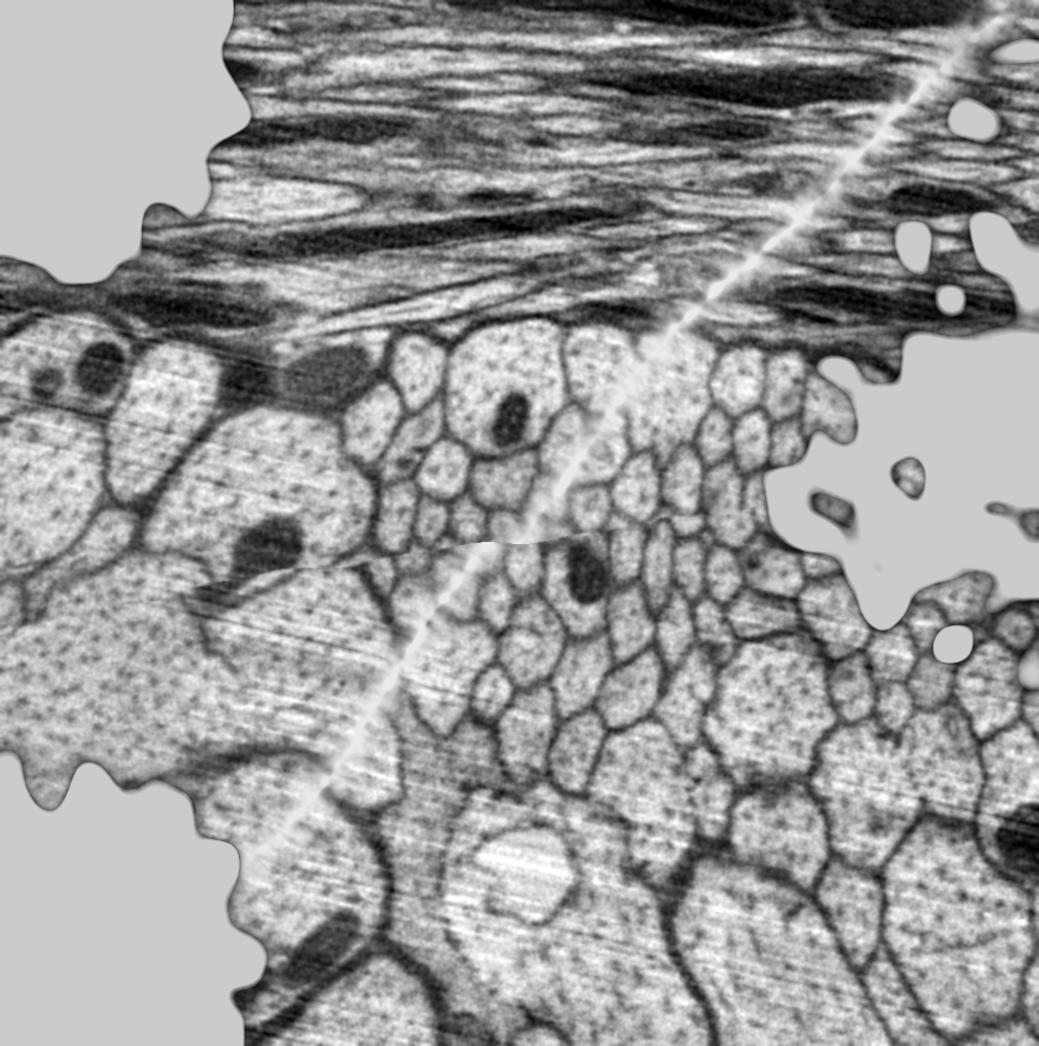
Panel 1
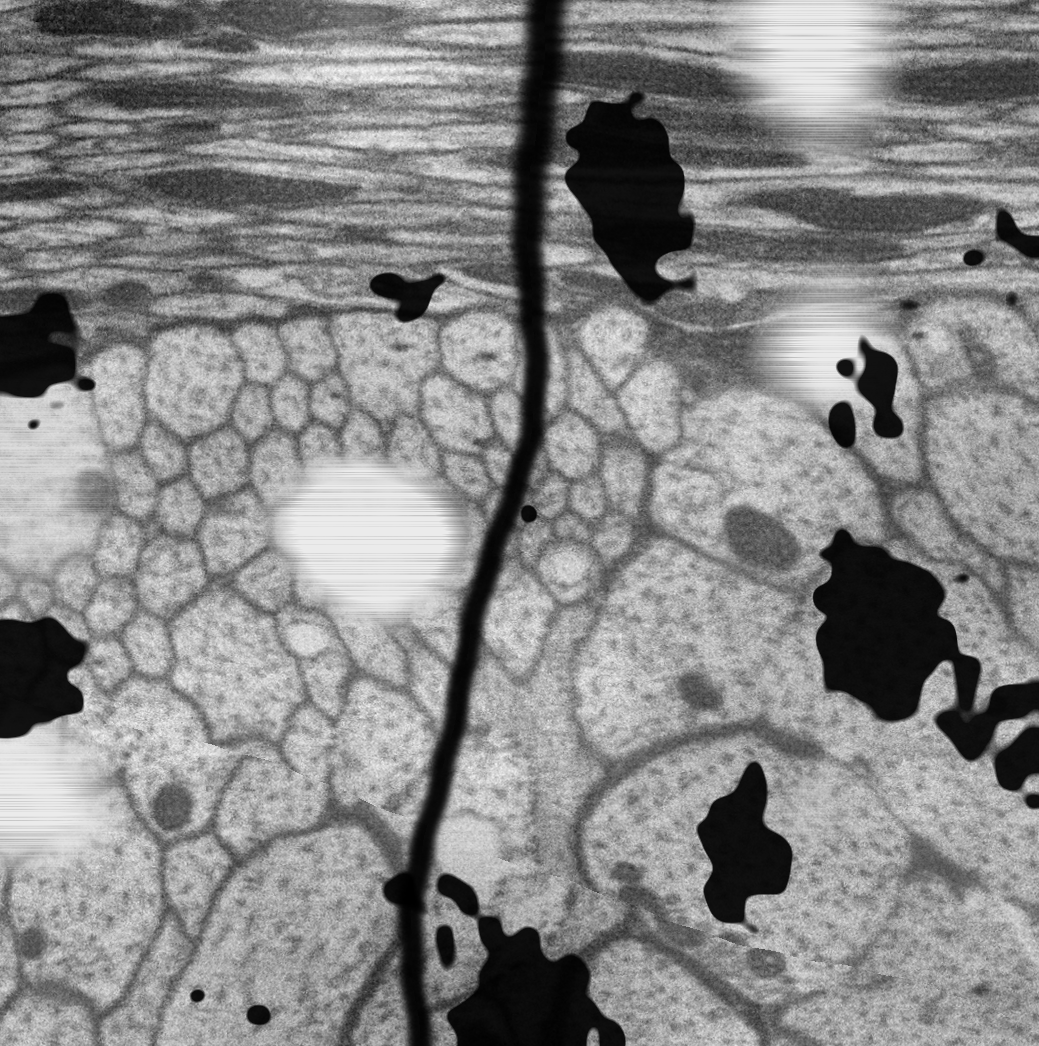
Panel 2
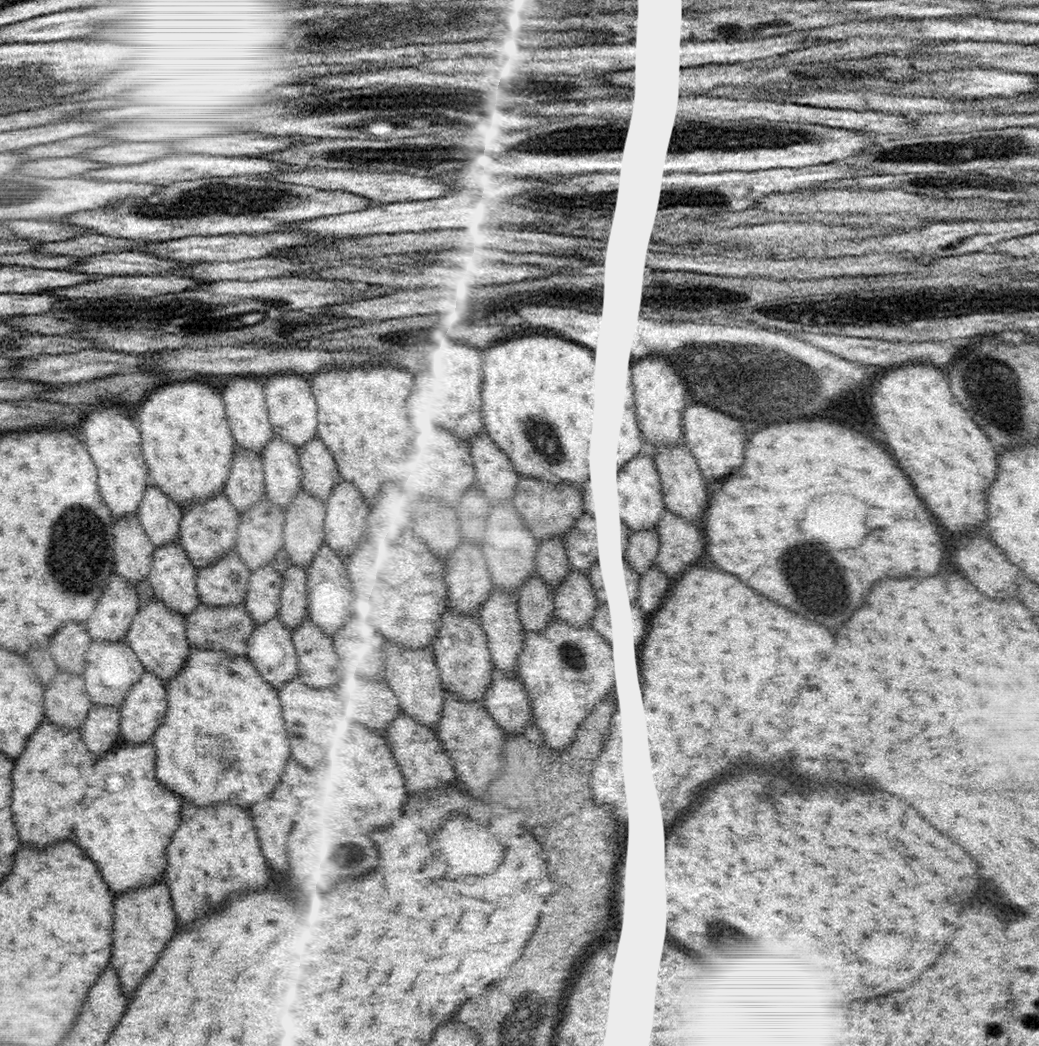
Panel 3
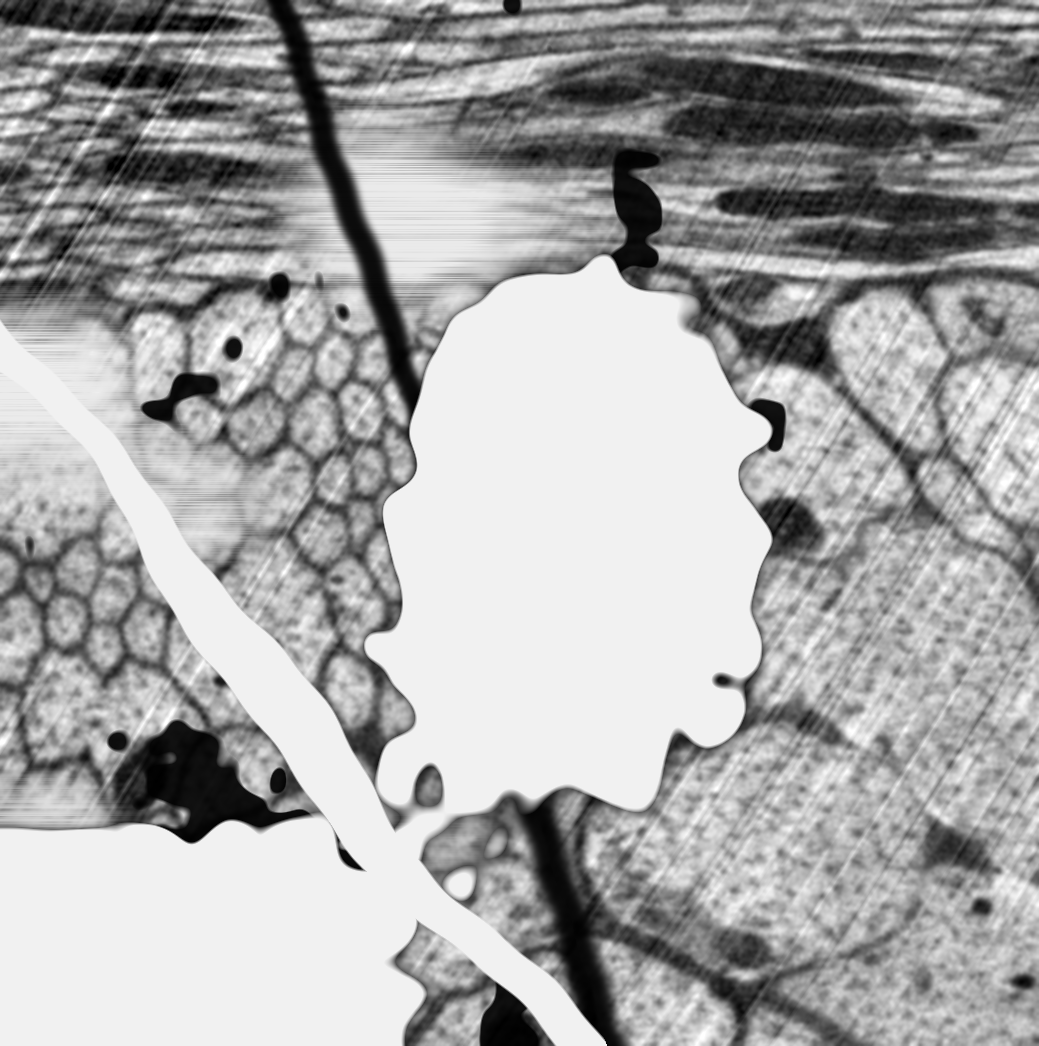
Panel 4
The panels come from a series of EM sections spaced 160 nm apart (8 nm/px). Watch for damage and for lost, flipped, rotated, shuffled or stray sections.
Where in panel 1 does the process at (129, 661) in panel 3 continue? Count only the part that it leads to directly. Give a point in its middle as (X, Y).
(890, 652)

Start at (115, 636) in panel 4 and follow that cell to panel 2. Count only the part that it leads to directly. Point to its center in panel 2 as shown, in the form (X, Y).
(108, 658)

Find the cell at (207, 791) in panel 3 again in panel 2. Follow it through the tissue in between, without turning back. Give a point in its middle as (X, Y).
(229, 662)

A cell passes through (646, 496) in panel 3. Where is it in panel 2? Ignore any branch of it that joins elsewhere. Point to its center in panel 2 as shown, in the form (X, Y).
(572, 442)

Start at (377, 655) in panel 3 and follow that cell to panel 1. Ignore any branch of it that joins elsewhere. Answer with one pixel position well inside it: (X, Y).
(631, 628)

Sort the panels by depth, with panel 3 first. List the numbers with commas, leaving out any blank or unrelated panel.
3, 1, 2, 4

